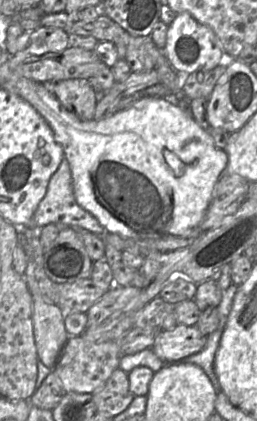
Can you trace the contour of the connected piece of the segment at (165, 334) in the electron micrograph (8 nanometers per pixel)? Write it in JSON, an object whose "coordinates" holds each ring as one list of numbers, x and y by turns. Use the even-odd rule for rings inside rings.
{"coordinates":[[178,323,173,329,160,330,151,349,164,362,175,363,199,353,206,342,207,336,203,335,195,325]]}

